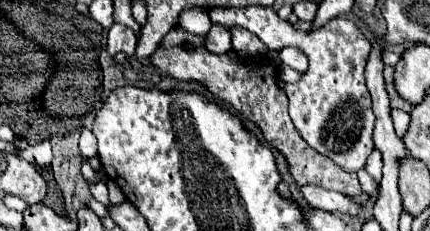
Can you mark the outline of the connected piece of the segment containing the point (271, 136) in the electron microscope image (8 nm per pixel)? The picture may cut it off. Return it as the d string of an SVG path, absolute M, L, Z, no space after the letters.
M198 45L196 55L188 55L188 51L184 51L182 47L174 47L174 49L158 47L154 55L150 57L150 61L156 69L176 79L204 83L212 95L222 97L238 113L254 121L256 127L260 127L266 141L286 157L286 161L290 163L290 173L298 185L320 185L324 189L336 189L350 197L356 197L362 193L356 173L342 171L330 159L326 159L324 155L308 147L308 143L298 135L288 115L288 99L284 99L284 93L278 87L278 69L274 69L266 59L260 59L258 63L252 63L250 67L240 67L232 63L228 55L212 55L206 47Z

